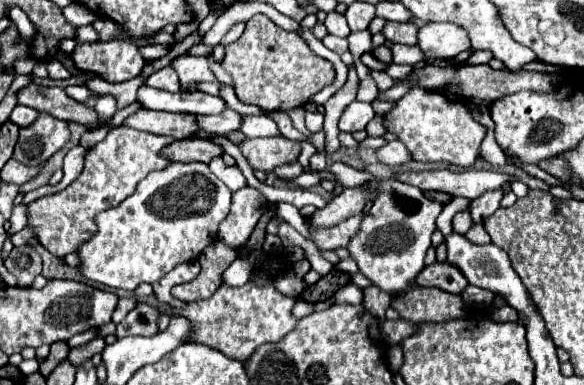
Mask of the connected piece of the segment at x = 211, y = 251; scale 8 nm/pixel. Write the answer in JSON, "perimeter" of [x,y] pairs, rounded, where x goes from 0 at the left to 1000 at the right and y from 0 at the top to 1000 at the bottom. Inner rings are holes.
{"perimeter":[[[370,623],[363,639],[349,647],[339,668],[344,701],[339,722],[322,738],[305,738],[295,748],[295,769],[312,784],[339,784],[360,774],[363,758],[380,738],[380,706],[404,675],[404,649],[384,639],[384,629]]]}

